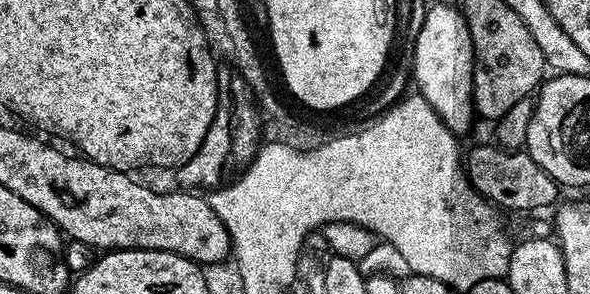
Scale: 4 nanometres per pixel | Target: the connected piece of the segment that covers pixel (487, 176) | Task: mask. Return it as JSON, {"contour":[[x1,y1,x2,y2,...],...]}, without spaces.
{"contour":[[499,146,476,147,466,155,468,182,472,188,497,208,508,211,540,211,548,207,562,192,561,184,528,156,527,150,505,151]]}

